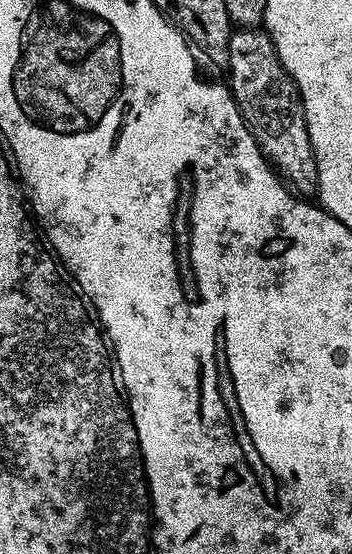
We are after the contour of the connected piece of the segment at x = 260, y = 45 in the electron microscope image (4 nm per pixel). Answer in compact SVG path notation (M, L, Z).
M236 27L229 38L229 58L225 65L231 71L229 87L239 113L253 134L260 152L296 193L311 194L319 187L315 151L307 129L307 115L295 79L279 61L271 33L262 27Z

